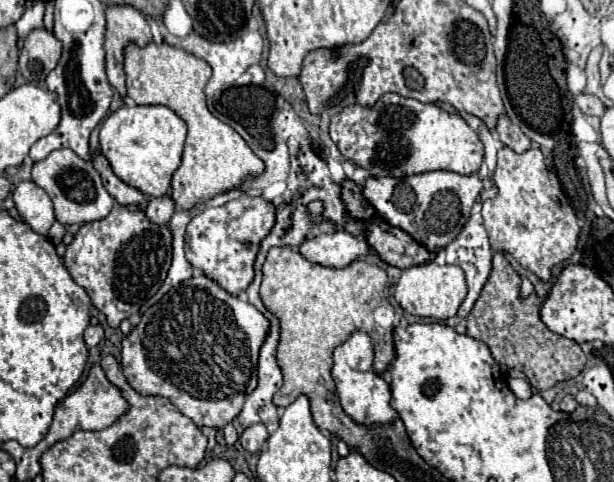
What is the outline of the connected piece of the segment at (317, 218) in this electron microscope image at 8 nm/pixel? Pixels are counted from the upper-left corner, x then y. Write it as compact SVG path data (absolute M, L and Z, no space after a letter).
M312 201L308 207L306 207L306 211L308 211L308 215L310 215L310 219L314 221L314 223L320 223L320 221L324 221L324 205L322 205L322 201Z

